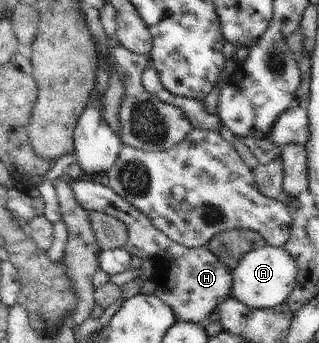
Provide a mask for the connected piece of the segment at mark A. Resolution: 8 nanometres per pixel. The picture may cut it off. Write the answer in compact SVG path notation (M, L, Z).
M267 244L248 252L232 270L233 299L254 309L270 309L282 305L295 288L297 280L297 263L283 247L272 247Z

